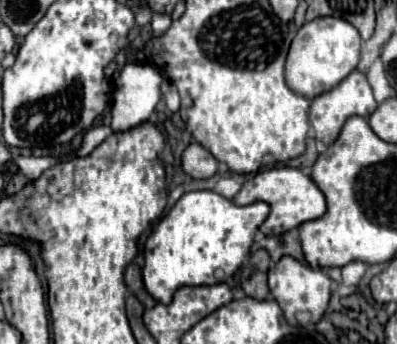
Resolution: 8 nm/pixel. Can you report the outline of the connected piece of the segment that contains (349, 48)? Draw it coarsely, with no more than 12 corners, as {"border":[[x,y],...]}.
{"border":[[338,17],[304,23],[286,85],[306,99],[360,61],[360,33]]}

